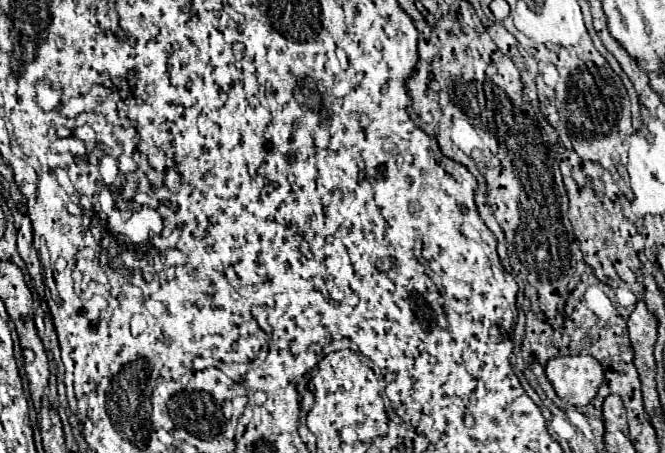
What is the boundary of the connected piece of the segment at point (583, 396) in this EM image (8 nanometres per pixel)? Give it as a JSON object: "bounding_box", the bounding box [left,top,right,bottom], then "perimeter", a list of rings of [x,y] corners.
{"bounding_box":[546,354,604,406],"perimeter":[[[586,354],[552,358],[546,364],[546,376],[556,394],[572,406],[588,404],[604,380],[600,362]]]}

